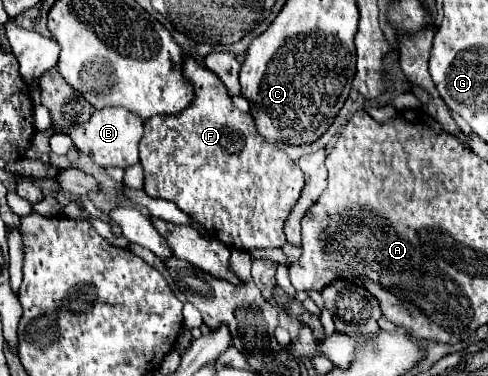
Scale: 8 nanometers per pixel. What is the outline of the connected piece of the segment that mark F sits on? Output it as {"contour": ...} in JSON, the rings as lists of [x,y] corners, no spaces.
{"contour":[[[185,57],[181,69],[193,87],[193,101],[177,115],[157,115],[145,121],[145,135],[139,145],[145,171],[145,193],[155,199],[173,201],[179,209],[199,221],[209,235],[231,249],[251,251],[283,247],[287,243],[283,223],[303,189],[303,173],[299,165],[293,163],[285,151],[257,133],[249,113],[235,109],[225,85],[221,85],[221,79],[213,71],[199,65],[193,57]]]}

